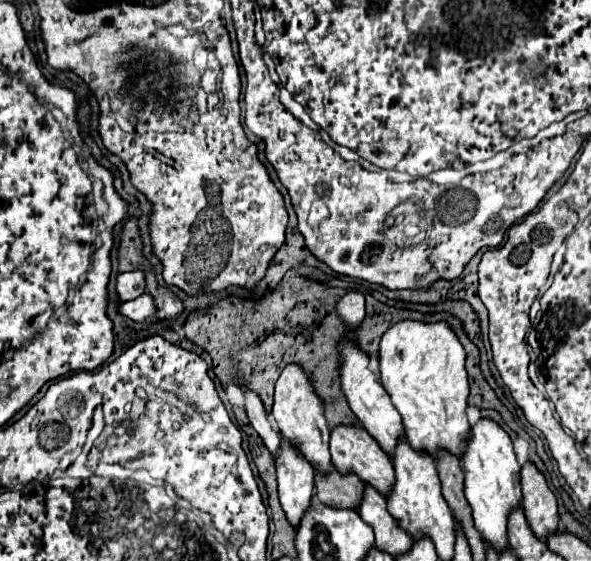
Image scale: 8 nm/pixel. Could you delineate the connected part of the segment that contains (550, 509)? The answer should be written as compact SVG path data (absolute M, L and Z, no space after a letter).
M526 461L520 471L522 483L522 507L526 519L538 539L546 539L548 533L558 529L558 507L556 497L548 489L544 475L532 461Z

